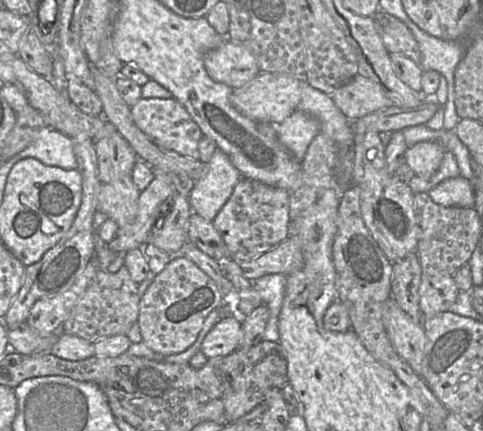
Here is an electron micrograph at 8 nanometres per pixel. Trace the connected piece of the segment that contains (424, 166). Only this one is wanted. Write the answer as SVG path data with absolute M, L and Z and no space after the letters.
M419 142L407 148L405 163L415 176L430 179L440 167L445 152L443 146L437 142Z

